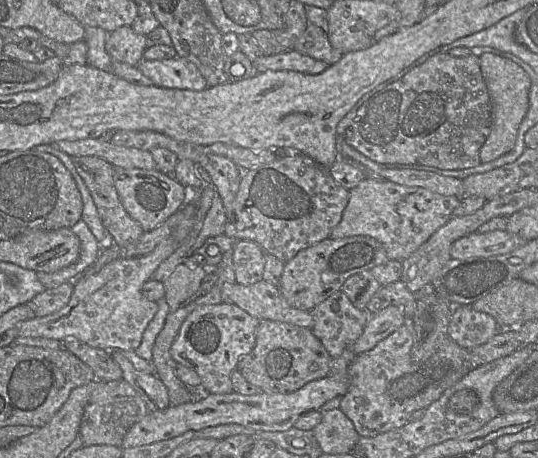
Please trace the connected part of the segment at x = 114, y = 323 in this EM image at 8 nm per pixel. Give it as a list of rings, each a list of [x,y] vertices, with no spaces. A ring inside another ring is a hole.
[[[185,202],[183,206],[186,205],[194,207],[193,216],[183,219],[152,252],[140,257],[119,258],[106,264],[95,274],[77,277],[69,302],[53,314],[23,321],[18,336],[44,337],[61,342],[66,337],[73,336],[97,349],[135,351],[141,344],[148,324],[159,309],[157,302],[150,301],[143,295],[142,287],[190,233],[195,223],[198,202]]]

